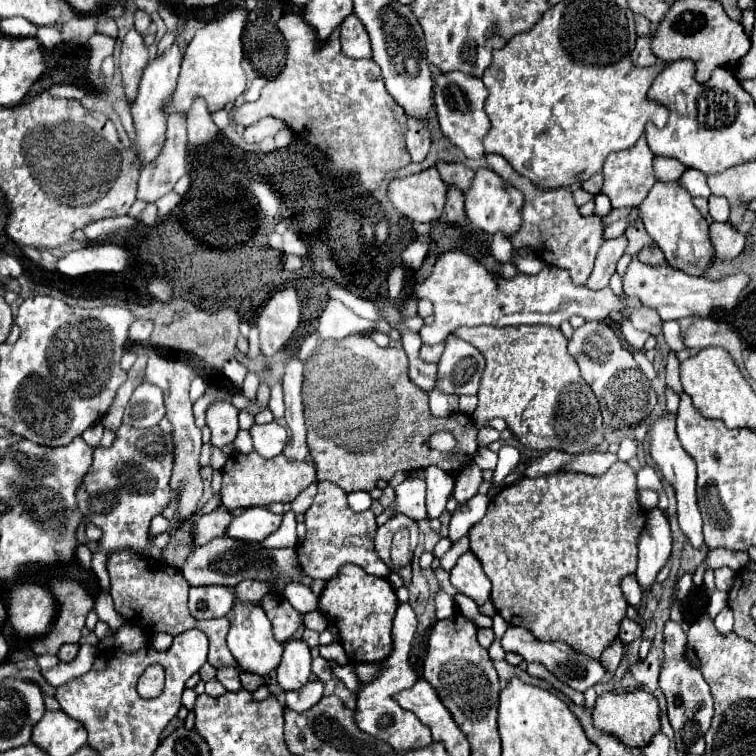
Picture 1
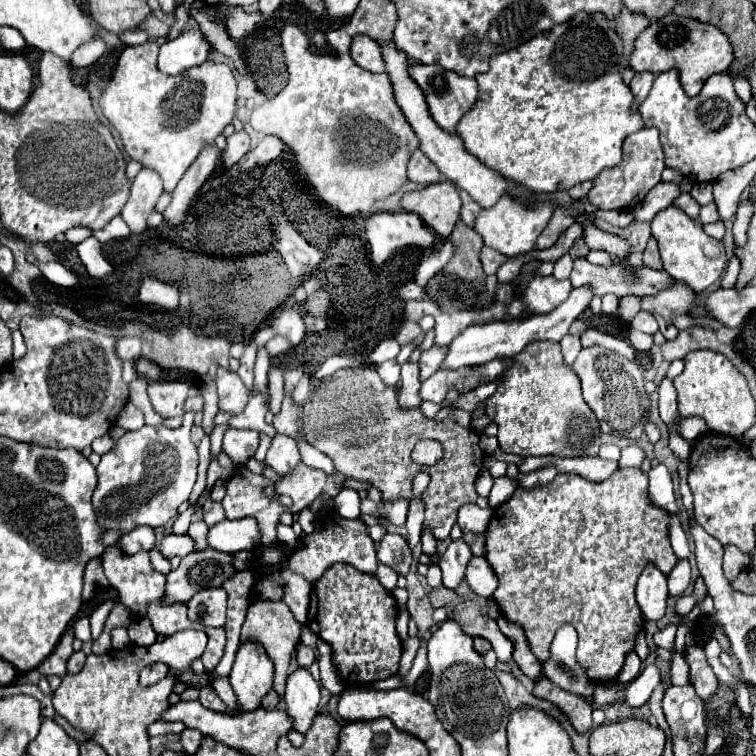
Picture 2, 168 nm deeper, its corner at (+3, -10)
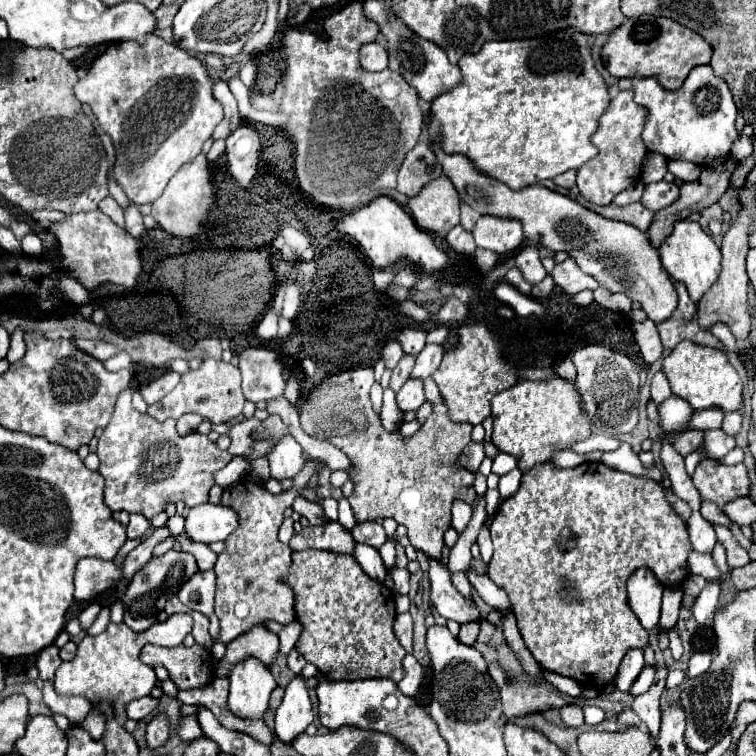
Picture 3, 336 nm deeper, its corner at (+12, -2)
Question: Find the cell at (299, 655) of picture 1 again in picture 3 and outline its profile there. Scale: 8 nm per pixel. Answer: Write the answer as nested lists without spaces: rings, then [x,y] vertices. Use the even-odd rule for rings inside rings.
[[[296,676],[288,688],[286,696],[276,710],[276,736],[284,744],[292,744],[306,728],[314,722],[314,710],[312,702],[308,698],[306,680],[302,676]]]

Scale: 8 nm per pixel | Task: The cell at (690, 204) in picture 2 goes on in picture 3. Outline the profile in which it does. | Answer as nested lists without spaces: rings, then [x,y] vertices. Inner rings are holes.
[[[654,182],[654,184],[648,184],[644,194],[642,194],[642,204],[652,210],[652,212],[658,212],[666,206],[670,206],[672,202],[676,202],[680,196],[678,192],[678,186],[674,182]]]

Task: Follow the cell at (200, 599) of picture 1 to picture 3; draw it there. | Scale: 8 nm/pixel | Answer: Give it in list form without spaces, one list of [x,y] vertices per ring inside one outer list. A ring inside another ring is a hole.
[[[212,570],[196,572],[178,592],[178,598],[192,610],[202,612],[204,616],[210,616],[214,610],[214,588],[216,588],[216,576]]]

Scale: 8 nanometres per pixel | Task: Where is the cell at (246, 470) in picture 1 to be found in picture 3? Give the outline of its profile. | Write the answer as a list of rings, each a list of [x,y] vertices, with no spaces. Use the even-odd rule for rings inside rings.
[[[306,462],[300,476],[294,478],[294,488],[282,494],[270,494],[266,488],[256,486],[250,480],[232,484],[222,494],[222,506],[232,508],[238,514],[236,530],[224,540],[226,548],[218,554],[214,564],[216,572],[216,606],[214,612],[220,618],[220,634],[214,642],[228,644],[240,634],[252,630],[256,624],[276,620],[280,624],[290,624],[296,620],[294,614],[294,592],[282,582],[284,572],[292,564],[290,546],[278,540],[278,528],[284,520],[284,510],[292,506],[298,490],[310,482],[310,478],[324,466],[324,462]]]

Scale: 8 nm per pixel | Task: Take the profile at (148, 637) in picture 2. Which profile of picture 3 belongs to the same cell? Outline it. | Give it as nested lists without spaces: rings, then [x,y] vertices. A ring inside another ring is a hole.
[[[170,550],[164,556],[152,556],[152,560],[134,574],[132,582],[126,588],[126,594],[122,598],[124,624],[136,632],[144,632],[146,628],[150,628],[158,620],[158,614],[164,610],[166,600],[174,596],[182,588],[184,580],[188,580],[188,576],[192,576],[194,572],[198,572],[198,566],[192,554]]]

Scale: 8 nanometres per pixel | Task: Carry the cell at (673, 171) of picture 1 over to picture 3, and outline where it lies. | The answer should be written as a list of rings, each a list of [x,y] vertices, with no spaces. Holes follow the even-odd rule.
[[[668,162],[668,170],[676,176],[676,178],[680,178],[680,180],[684,180],[684,182],[688,182],[688,180],[696,180],[696,176],[700,176],[700,172],[702,172],[702,168],[700,166],[696,166],[696,164],[690,164],[690,162]]]

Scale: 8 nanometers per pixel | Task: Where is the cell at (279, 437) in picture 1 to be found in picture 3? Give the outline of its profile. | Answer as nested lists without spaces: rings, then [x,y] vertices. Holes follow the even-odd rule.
[[[286,436],[284,440],[280,440],[274,452],[268,454],[268,460],[270,460],[272,478],[276,480],[294,478],[304,468],[302,446],[292,436]]]

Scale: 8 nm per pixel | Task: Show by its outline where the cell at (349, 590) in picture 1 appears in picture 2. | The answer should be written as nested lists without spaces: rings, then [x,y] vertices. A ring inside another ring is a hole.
[[[335,564],[313,586],[307,626],[333,648],[333,660],[345,686],[373,684],[399,668],[401,640],[395,632],[399,606],[375,576],[365,576],[349,564]]]

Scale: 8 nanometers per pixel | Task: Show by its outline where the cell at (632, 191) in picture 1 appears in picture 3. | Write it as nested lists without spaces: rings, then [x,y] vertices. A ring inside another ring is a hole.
[[[632,90],[618,92],[618,96],[612,98],[608,104],[604,116],[598,120],[598,130],[592,134],[592,144],[598,148],[598,156],[588,160],[584,166],[576,172],[576,184],[580,194],[592,202],[592,204],[610,204],[616,194],[620,194],[624,188],[636,184],[640,178],[640,168],[646,156],[646,148],[642,142],[642,130],[644,130],[644,108],[640,108],[632,100]]]

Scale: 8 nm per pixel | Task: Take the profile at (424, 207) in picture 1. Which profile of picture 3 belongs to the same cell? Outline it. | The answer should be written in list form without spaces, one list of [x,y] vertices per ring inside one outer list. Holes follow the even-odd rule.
[[[448,176],[432,180],[420,196],[408,200],[416,224],[428,232],[448,232],[460,222],[460,196]]]

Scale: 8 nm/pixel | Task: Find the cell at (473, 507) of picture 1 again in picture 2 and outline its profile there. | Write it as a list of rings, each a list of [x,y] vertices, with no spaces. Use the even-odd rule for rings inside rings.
[[[463,538],[453,540],[447,546],[447,552],[439,558],[439,566],[443,572],[443,584],[451,590],[455,590],[465,576],[465,564],[469,562],[469,558],[473,556],[473,552],[469,550],[469,546],[463,542]]]

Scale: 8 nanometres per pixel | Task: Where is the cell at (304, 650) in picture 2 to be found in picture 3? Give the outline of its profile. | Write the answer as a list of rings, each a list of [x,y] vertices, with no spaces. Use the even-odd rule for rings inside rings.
[[[292,650],[292,652],[288,654],[288,668],[290,668],[294,674],[300,674],[300,670],[304,668],[304,664],[306,664],[306,660],[304,660],[304,656],[302,656],[298,650]]]

